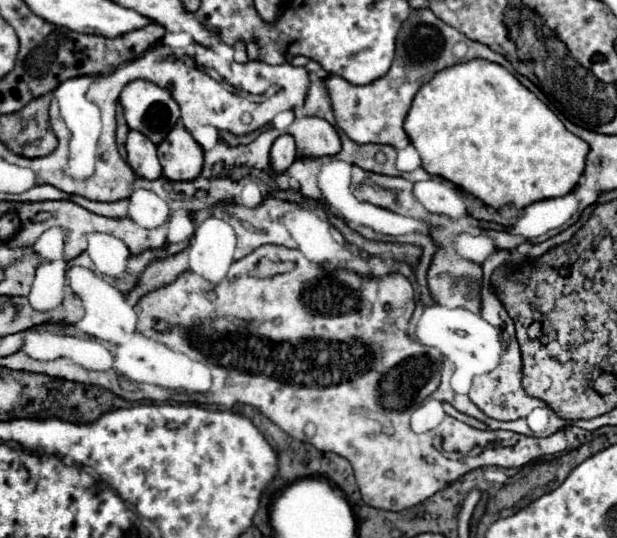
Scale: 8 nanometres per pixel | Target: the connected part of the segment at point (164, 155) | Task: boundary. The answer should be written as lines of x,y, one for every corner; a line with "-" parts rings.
185,127
171,129
169,137
157,147
163,175
169,181
193,181
203,171
203,149

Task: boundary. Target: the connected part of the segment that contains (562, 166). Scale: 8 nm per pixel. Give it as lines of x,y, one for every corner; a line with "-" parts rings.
473,59
435,73
433,79
417,91
405,119
405,131
413,147
419,151
427,173
455,183
461,191
481,199
493,209
505,205
525,209
535,201
571,193
589,155
589,145
567,131
559,117
537,99
537,95
523,87
505,67
485,59

